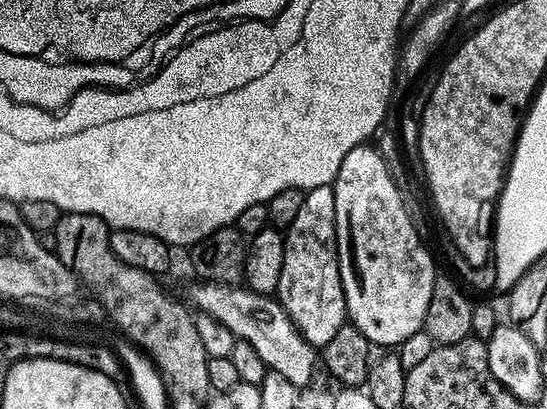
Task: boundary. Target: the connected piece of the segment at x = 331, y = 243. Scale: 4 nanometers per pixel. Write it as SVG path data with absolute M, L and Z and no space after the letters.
M319 185L305 192L302 207L283 239L285 258L275 296L288 318L296 324L296 330L312 346L323 347L334 339L338 327L346 324L348 316L336 250L336 208L331 185Z

